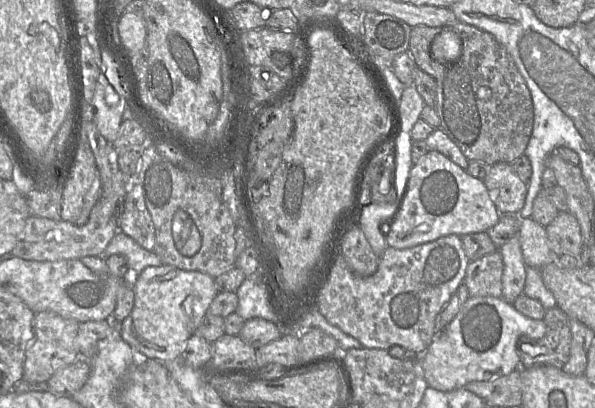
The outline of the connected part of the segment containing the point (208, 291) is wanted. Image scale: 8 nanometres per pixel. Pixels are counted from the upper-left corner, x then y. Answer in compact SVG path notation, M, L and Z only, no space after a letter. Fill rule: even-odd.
M172 265L148 266L130 279L134 291L134 305L130 314L119 324L121 337L132 349L161 362L175 362L188 339L195 333L211 302L218 294L215 279L200 271L188 271Z

